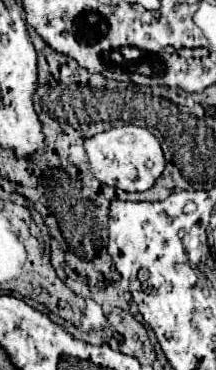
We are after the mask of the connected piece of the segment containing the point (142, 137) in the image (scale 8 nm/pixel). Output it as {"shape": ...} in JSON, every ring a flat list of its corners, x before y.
{"shape":[[123,125,99,133,91,139,85,139,85,149,89,155,89,165,93,175,101,183,121,191,147,191,153,187,153,183,161,177,165,169,165,157,157,137,143,127]]}

